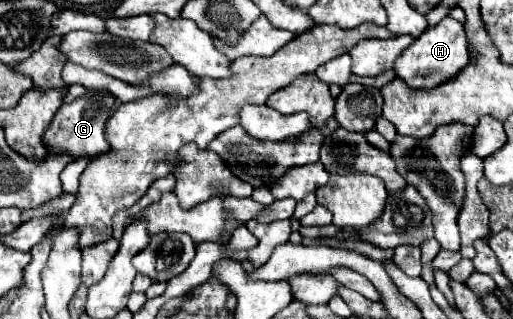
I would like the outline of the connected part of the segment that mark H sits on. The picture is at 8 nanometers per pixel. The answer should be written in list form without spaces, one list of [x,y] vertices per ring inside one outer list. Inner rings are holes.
[[[445,17],[435,27],[427,27],[427,31],[399,55],[399,61],[395,61],[395,71],[399,79],[415,89],[433,89],[459,75],[459,71],[463,71],[467,63],[469,51],[465,29],[459,21]]]

